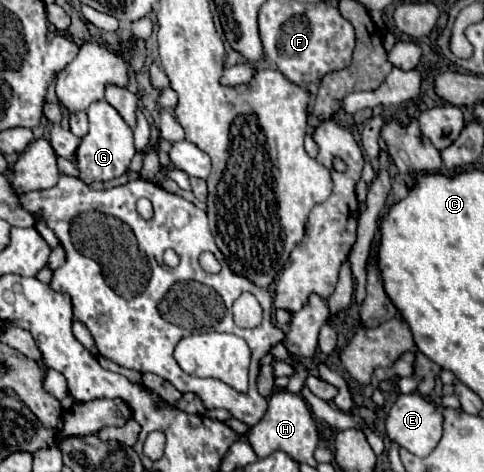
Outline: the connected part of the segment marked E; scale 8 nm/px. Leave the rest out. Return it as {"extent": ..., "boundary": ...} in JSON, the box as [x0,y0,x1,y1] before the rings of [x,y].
{"extent":[386,392,444,456],"boundary":[[[418,392],[400,394],[392,410],[388,412],[386,436],[390,442],[396,442],[400,448],[406,448],[416,456],[428,456],[442,438],[442,422],[444,422],[442,412],[432,402],[422,398]]]}

